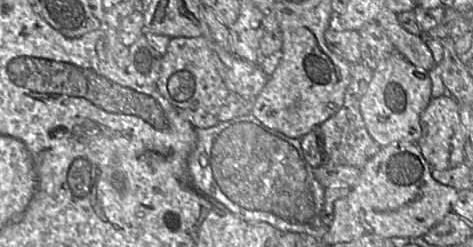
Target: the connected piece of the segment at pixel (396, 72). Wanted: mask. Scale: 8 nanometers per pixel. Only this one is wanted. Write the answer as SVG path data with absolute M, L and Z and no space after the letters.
M395 49L374 71L360 100L360 112L367 131L381 148L397 142L417 143L421 137L420 116L431 99L428 71L417 69Z

